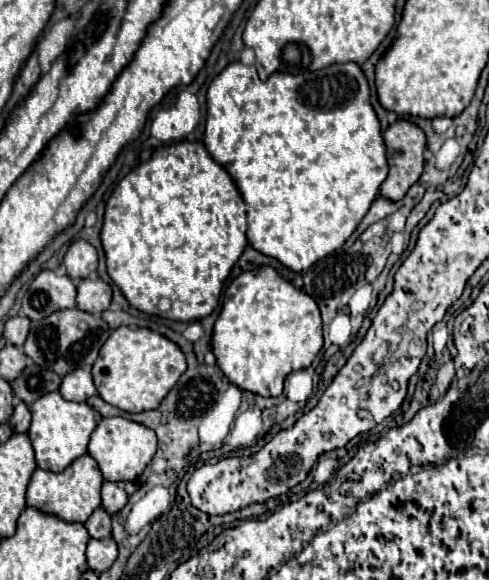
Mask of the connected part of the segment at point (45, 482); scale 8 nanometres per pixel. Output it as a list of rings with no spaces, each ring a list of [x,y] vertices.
[[[83,455],[83,457],[75,459],[61,473],[35,469],[35,473],[29,481],[29,487],[27,487],[25,501],[29,507],[35,507],[47,515],[55,515],[63,521],[85,523],[89,519],[89,515],[101,505],[101,485],[103,485],[103,477],[101,477],[97,463],[89,455]]]

